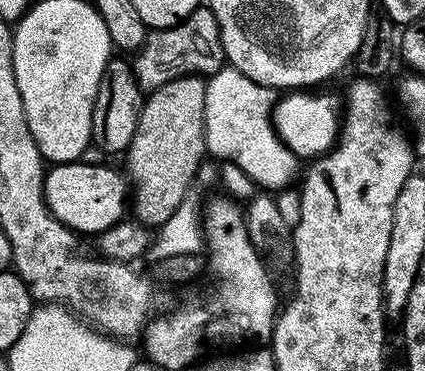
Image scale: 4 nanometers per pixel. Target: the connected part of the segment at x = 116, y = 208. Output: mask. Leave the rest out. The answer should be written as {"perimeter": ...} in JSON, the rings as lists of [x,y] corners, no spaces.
{"perimeter":[[[85,162],[58,163],[50,166],[45,172],[45,200],[51,209],[51,213],[59,221],[63,221],[63,225],[67,225],[72,231],[78,232],[82,236],[96,237],[102,231],[111,229],[111,225],[115,225],[126,218],[127,179],[120,170],[117,172],[113,167],[100,167],[97,163]]]}

